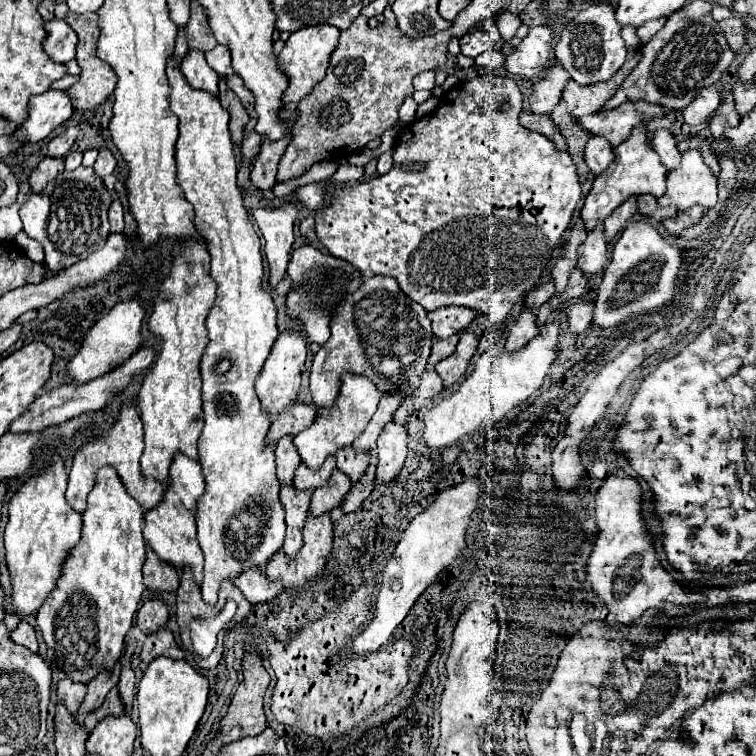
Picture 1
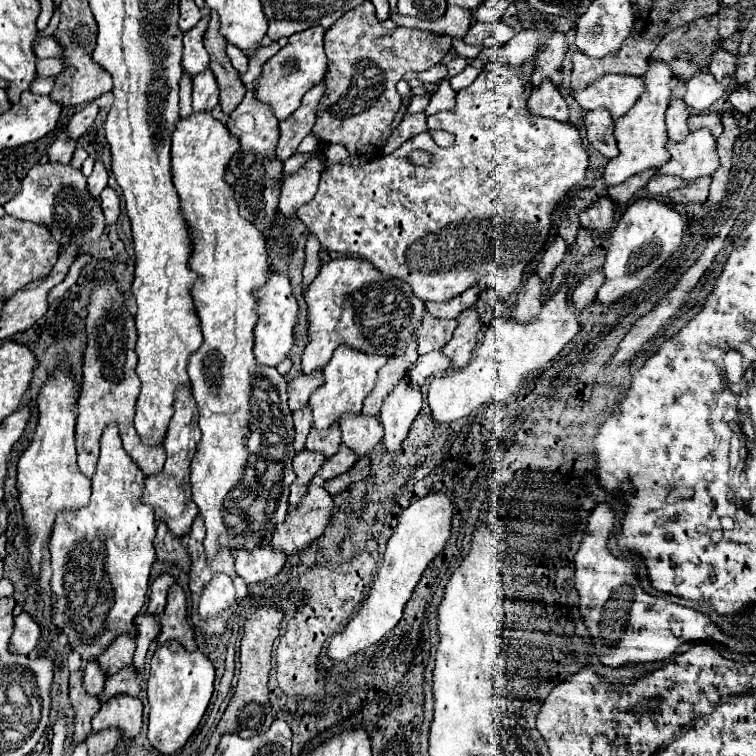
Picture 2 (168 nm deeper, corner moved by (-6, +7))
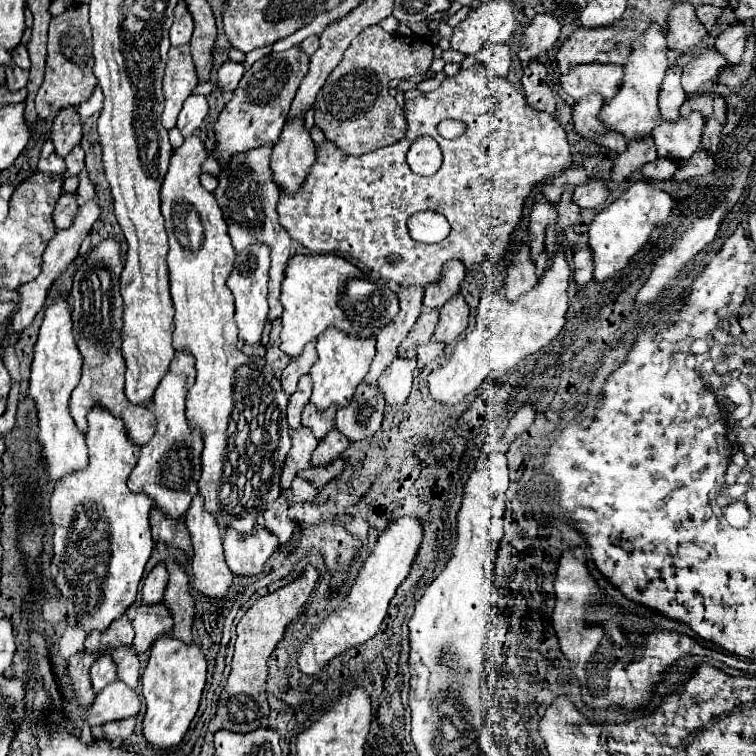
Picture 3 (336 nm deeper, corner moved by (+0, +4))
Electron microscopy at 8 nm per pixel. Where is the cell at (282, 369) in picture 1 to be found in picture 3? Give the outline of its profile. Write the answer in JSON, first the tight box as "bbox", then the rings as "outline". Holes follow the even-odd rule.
{"bbox":[226,243,270,345],"outline":[[[254,243],[250,247],[250,251],[240,251],[236,255],[234,271],[226,279],[226,285],[234,295],[234,305],[236,305],[234,319],[238,323],[240,339],[244,339],[248,345],[254,345],[260,341],[264,323],[268,323],[268,319],[266,319],[266,315],[268,315],[268,301],[266,301],[268,267],[270,267],[270,247],[264,243]]]}

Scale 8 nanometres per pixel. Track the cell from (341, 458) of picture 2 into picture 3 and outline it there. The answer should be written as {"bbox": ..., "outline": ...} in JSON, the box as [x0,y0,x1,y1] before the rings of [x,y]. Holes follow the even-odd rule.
{"bbox":[312,427,350,467],"outline":[[[334,427],[324,439],[318,441],[318,447],[312,453],[312,465],[320,467],[324,463],[330,463],[330,459],[340,457],[340,453],[350,445],[350,441]]]}

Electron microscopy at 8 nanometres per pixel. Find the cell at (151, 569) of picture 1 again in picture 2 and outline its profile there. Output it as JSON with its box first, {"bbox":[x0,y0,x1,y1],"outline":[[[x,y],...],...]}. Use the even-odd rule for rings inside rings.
{"bbox":[154,524,190,572],"outline":[[[158,524],[156,538],[154,538],[154,550],[156,550],[156,558],[160,562],[176,564],[184,572],[190,570],[190,556],[186,552],[182,540],[172,536],[164,524]]]}

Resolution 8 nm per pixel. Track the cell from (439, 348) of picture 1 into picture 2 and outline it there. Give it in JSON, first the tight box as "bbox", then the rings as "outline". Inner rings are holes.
{"bbox":[416,316,456,354],"outline":[[[424,316],[422,324],[416,330],[416,342],[418,342],[418,354],[442,350],[448,340],[452,338],[456,330],[456,320],[436,320],[432,316]]]}

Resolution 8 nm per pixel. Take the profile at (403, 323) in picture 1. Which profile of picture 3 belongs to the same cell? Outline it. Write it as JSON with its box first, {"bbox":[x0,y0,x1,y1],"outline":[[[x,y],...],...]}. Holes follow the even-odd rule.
{"bbox":[280,255,398,357],"outline":[[[294,255],[288,259],[284,269],[282,293],[280,301],[284,305],[282,313],[282,331],[280,331],[280,349],[292,357],[298,357],[304,343],[316,339],[326,327],[338,327],[350,335],[366,337],[374,335],[382,323],[388,323],[398,313],[398,299],[396,293],[390,291],[384,283],[376,295],[372,295],[364,303],[356,303],[352,307],[340,305],[340,289],[346,285],[348,279],[362,277],[360,269],[350,261],[338,255]]]}

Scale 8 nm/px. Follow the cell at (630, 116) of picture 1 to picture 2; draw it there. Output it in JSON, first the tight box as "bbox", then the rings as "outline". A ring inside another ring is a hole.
{"bbox":[574,74,644,120],"outline":[[[612,74],[596,80],[596,84],[590,84],[588,88],[584,88],[584,92],[576,92],[574,98],[584,110],[606,108],[612,120],[618,120],[636,104],[642,94],[644,78]]]}

